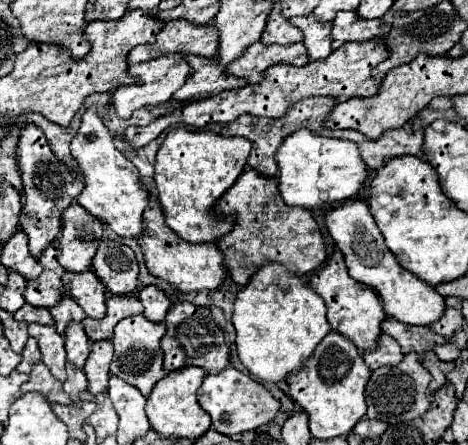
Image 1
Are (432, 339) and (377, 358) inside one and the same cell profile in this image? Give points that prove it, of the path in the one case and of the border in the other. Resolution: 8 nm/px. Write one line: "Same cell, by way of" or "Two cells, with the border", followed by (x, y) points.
Two cells, with the border (382, 332), (391, 335), (391, 337), (393, 337), (393, 339), (395, 339), (395, 341), (399, 343), (401, 351), (404, 354)

